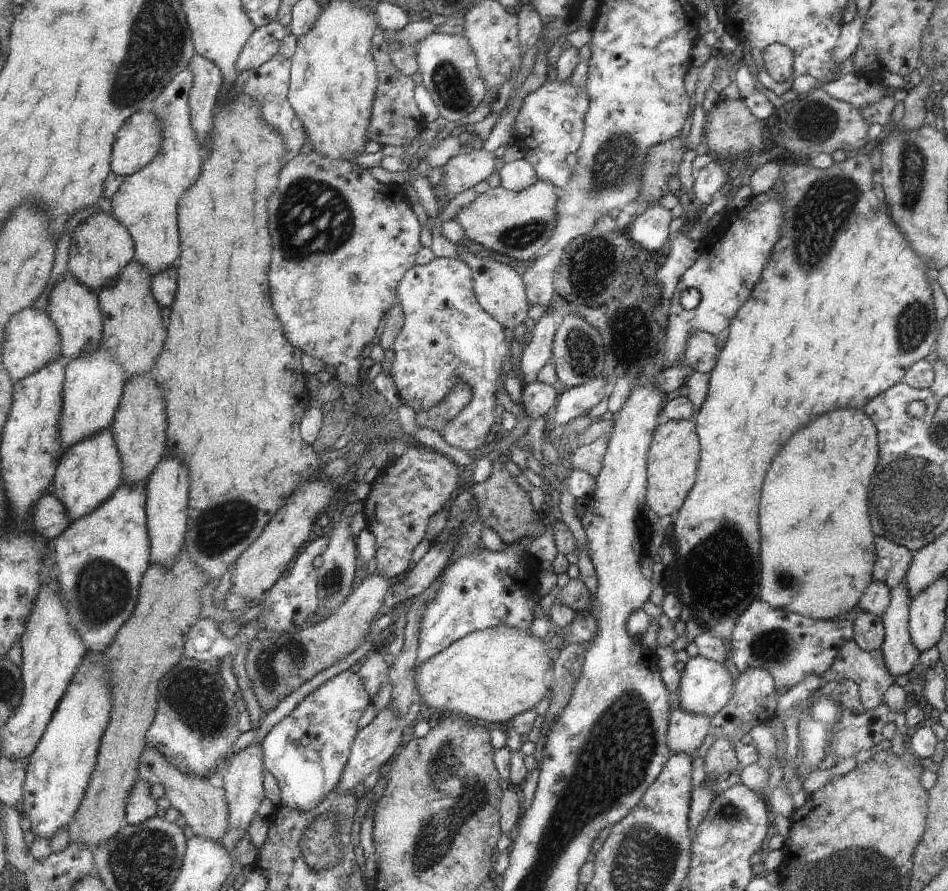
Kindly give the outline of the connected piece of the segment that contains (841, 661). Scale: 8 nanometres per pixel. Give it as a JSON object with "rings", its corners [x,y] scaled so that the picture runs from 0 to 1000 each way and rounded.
{"rings":[[[902,719],[891,721],[877,750],[866,756],[866,763],[896,762],[903,768],[905,787],[912,797],[923,797],[931,790],[931,780],[942,767],[934,752],[928,730],[908,730]]]}

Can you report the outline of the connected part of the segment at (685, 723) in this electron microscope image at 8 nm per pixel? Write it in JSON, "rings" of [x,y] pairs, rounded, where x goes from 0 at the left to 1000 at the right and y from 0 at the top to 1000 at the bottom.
{"rings":[[[716,782],[707,792],[707,814],[705,817],[705,836],[709,846],[723,844],[727,851],[731,850],[731,844],[739,837],[743,832],[748,806],[737,804],[737,801],[727,801],[725,797],[718,795]]]}

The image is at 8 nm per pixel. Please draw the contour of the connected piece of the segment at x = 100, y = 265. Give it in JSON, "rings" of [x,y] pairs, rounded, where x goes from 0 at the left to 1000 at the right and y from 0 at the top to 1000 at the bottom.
{"rings":[[[105,237],[85,248],[75,263],[72,306],[103,328],[126,310],[127,303],[142,293],[143,273],[139,263],[118,239]]]}

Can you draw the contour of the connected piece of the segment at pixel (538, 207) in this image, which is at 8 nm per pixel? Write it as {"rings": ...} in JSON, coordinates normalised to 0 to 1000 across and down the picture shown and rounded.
{"rings":[[[569,202],[550,215],[538,214],[531,209],[518,210],[482,238],[479,247],[489,258],[493,272],[508,274],[516,282],[539,287],[557,297],[568,290],[571,278],[585,265],[589,212],[575,202]]]}

